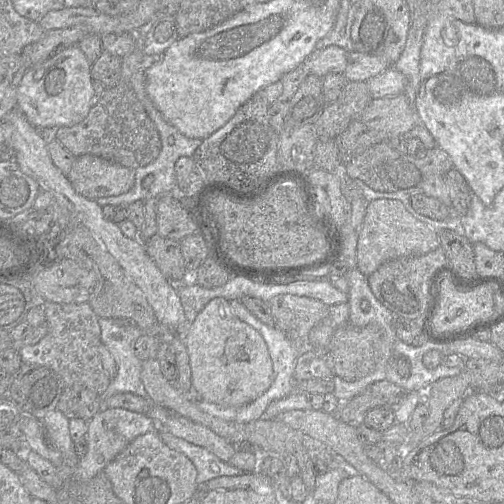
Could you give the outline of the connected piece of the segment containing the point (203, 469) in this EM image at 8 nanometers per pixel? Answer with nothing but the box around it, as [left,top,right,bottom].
[159,433,245,484]

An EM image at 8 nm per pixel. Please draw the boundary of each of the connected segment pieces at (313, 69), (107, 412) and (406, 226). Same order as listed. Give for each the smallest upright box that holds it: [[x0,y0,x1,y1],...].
[[306,46,348,77],[75,408,154,480],[357,199,440,276]]

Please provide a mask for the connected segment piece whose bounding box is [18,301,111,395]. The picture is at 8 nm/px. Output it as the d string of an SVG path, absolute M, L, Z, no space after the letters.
M46 301L43 305L48 333L35 345L22 347L18 352L23 364L35 364L52 369L66 387L86 387L103 394L111 377L104 370L99 347L101 329L98 316L89 303L60 304Z

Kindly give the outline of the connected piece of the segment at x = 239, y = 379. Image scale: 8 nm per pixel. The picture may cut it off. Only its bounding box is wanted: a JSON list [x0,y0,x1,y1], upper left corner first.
[186,297,273,407]

